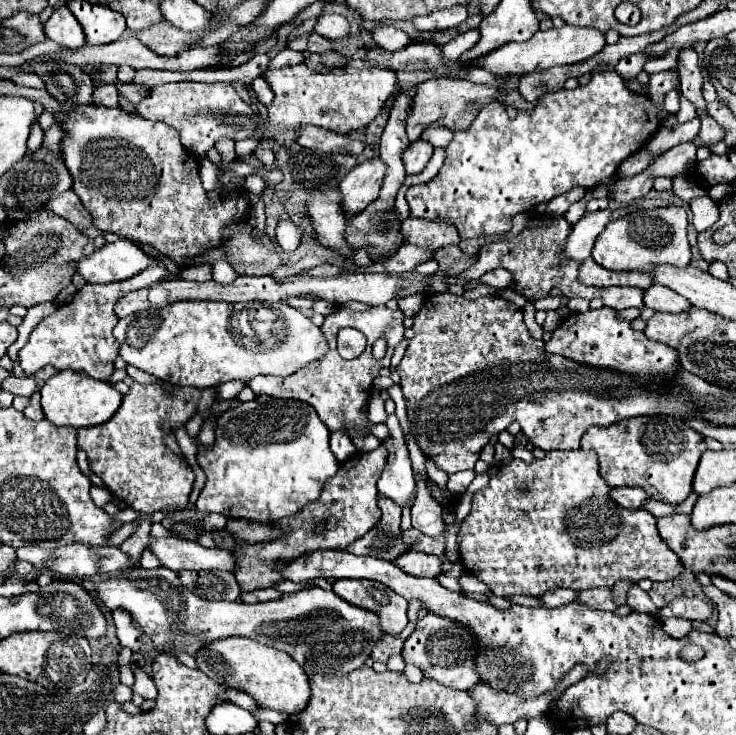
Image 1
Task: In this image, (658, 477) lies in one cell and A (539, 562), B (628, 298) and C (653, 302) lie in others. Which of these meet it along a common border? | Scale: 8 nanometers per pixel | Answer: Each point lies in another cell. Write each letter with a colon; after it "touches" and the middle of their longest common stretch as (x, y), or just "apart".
A: touches (598, 465)
B: apart
C: apart

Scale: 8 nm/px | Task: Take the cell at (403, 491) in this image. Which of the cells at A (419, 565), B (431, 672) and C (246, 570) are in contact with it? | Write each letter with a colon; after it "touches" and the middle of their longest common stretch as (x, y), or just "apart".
A: apart
B: apart
C: touches (383, 467)

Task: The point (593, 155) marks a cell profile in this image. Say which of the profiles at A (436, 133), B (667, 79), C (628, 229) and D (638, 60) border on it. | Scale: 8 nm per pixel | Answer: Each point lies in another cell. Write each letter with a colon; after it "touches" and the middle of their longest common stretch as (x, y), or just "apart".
A: touches (451, 140)
B: touches (655, 104)
C: apart
D: touches (618, 74)

